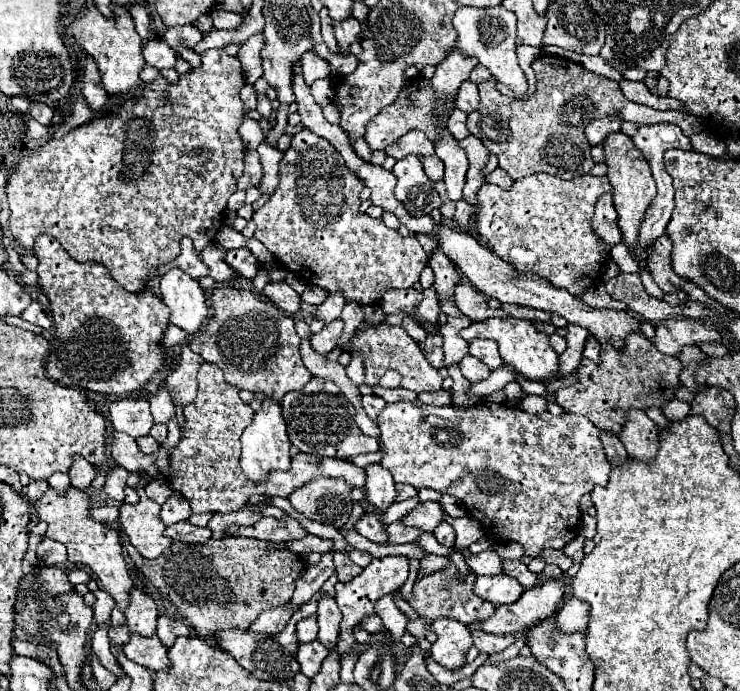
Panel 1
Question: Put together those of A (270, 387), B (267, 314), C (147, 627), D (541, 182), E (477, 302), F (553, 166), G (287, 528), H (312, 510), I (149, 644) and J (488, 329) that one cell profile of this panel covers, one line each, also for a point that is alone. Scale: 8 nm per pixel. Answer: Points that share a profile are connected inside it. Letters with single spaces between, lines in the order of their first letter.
A B
C
D
E
F
G
H
I
J

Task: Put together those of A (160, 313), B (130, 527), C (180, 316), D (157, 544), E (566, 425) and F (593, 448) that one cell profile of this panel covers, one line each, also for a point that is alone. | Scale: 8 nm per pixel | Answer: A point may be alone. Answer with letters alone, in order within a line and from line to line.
A
B D
C
E F

